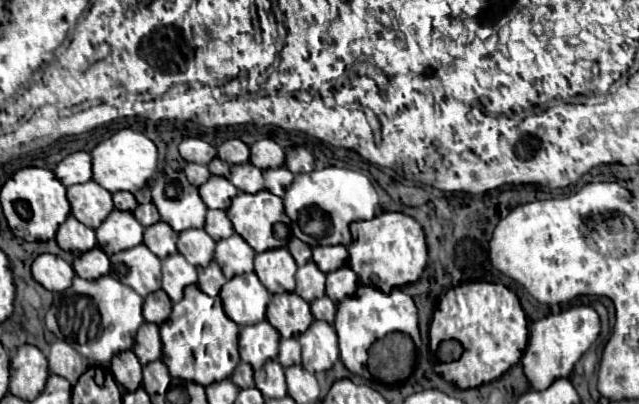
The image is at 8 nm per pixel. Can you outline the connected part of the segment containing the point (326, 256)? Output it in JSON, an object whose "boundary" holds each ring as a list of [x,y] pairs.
{"boundary":[[[344,245],[314,247],[312,259],[322,273],[330,273],[330,271],[336,271],[348,263],[348,249]]]}

